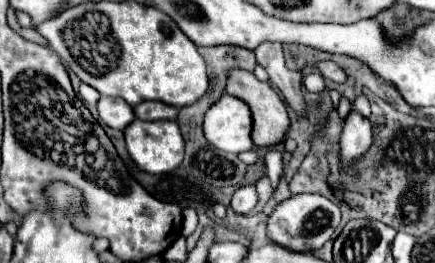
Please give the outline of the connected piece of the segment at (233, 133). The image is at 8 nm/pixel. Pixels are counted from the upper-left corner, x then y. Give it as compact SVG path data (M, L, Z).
M223 94L221 100L207 110L203 124L205 138L215 148L239 154L239 159L247 165L257 162L256 154L247 151L253 148L251 128L253 128L253 118L249 106L231 94Z

